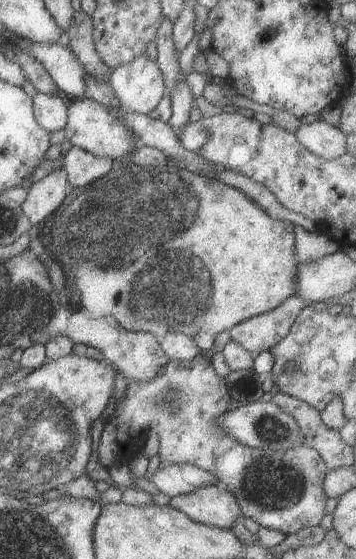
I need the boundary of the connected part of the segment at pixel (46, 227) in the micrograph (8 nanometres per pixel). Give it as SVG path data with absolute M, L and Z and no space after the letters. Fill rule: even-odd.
M126 165L126 166L115 166L106 176L101 177L97 181L93 181L89 185L86 185L82 188L73 188L69 197L67 197L67 201L65 201L64 205L61 207L61 210L55 211L53 216L50 219L47 219L42 224L37 224L33 226L31 231L31 246L35 253L42 258L43 263L51 269L51 277L53 277L55 281L55 286L59 292L59 295L62 297L62 302L66 306L70 306L75 310L85 310L89 311L93 317L107 317L108 315L114 316L117 321L122 325L123 328L131 331L139 331L139 332L152 332L159 339L166 335L167 331L179 331L181 333L185 333L189 337L194 338L199 331L205 331L208 334L212 334L217 336L225 329L230 329L234 325L241 323L247 319L251 319L251 317L255 315L261 315L261 313L267 313L267 311L271 311L281 303L285 302L285 299L289 299L291 295L295 295L297 293L297 289L295 289L295 279L297 279L297 263L298 258L296 257L296 245L295 245L295 226L293 222L287 220L271 219L270 215L267 215L267 211L263 211L257 203L253 203L243 191L239 191L239 189L235 189L234 187L229 187L229 185L225 185L221 183L221 181L216 178L203 177L203 175L194 174L191 171L187 171L183 168L173 167L173 165L161 165L161 166L147 166L147 167L139 167L138 165ZM149 281L151 281L151 291L155 291L155 295L153 295L153 331L151 331L151 293L149 293Z

